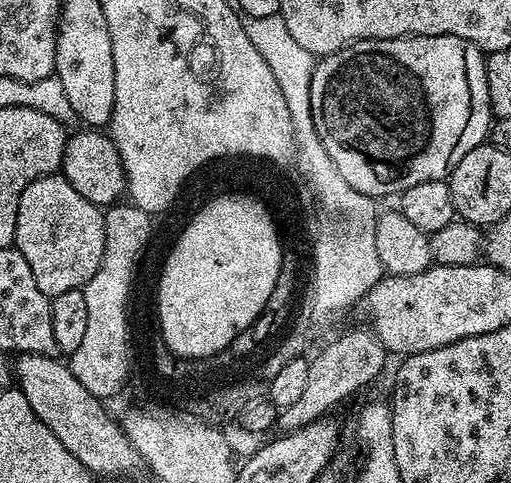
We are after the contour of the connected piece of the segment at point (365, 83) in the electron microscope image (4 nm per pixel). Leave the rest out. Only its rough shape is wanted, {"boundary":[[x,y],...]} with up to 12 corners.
{"boundary":[[456,36],[316,63],[319,137],[375,198],[447,180],[493,123]]}

